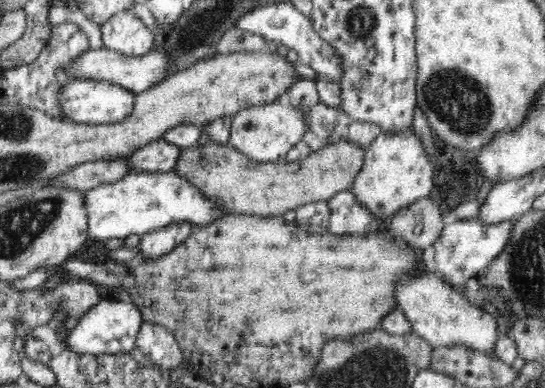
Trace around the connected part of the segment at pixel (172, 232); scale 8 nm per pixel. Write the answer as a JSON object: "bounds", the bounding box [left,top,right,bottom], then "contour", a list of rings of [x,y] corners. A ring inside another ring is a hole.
{"bounds":[138,225,191,257],"contour":[[[169,225],[153,233],[140,236],[138,255],[145,257],[163,257],[171,253],[191,233],[191,225]]]}

